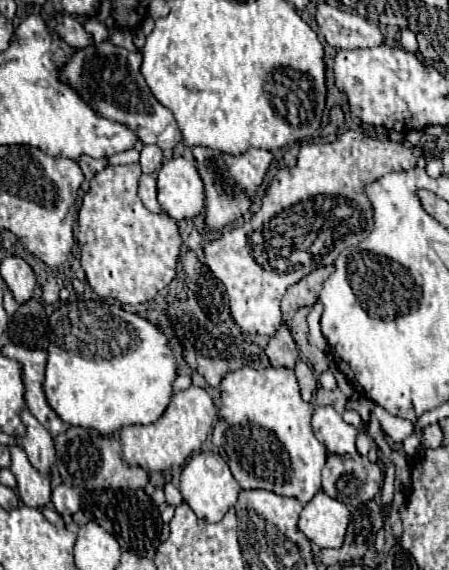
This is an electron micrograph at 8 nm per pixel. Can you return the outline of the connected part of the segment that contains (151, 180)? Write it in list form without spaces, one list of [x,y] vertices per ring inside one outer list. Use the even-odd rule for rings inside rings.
[[[143,174],[139,180],[139,198],[143,200],[145,208],[151,212],[163,212],[157,202],[157,183],[153,174]]]

